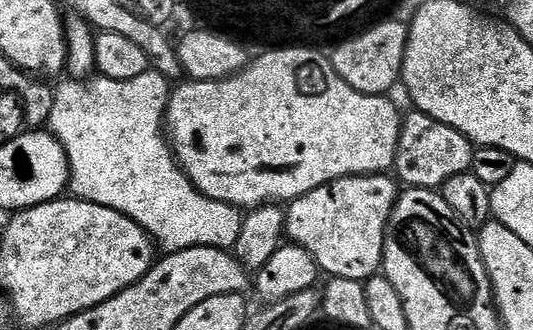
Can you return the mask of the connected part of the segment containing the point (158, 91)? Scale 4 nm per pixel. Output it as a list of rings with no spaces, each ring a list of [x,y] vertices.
[[[153,68],[130,81],[107,79],[100,75],[88,83],[81,79],[65,79],[61,86],[56,86],[47,129],[65,149],[69,160],[69,189],[74,198],[111,207],[127,215],[139,223],[139,227],[146,229],[156,248],[165,253],[178,253],[200,245],[228,250],[240,237],[242,210],[203,195],[177,164],[170,142],[163,136],[170,92],[170,78]]]

